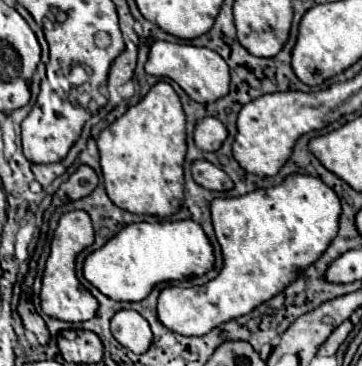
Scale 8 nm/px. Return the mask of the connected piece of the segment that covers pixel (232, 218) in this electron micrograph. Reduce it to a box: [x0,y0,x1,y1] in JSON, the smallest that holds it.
[158,173,342,337]

